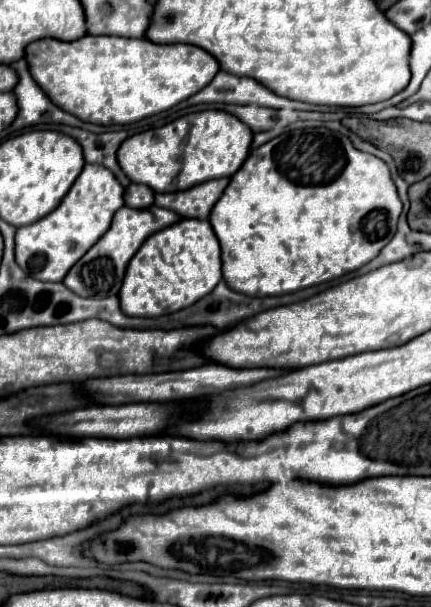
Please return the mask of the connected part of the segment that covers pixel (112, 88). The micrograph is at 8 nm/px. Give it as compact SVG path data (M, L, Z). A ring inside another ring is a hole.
M82 36L74 42L42 38L26 46L24 58L34 82L64 112L92 124L132 124L158 114L202 90L218 72L218 62L202 48L190 44L154 44L144 38L130 40L118 36Z

